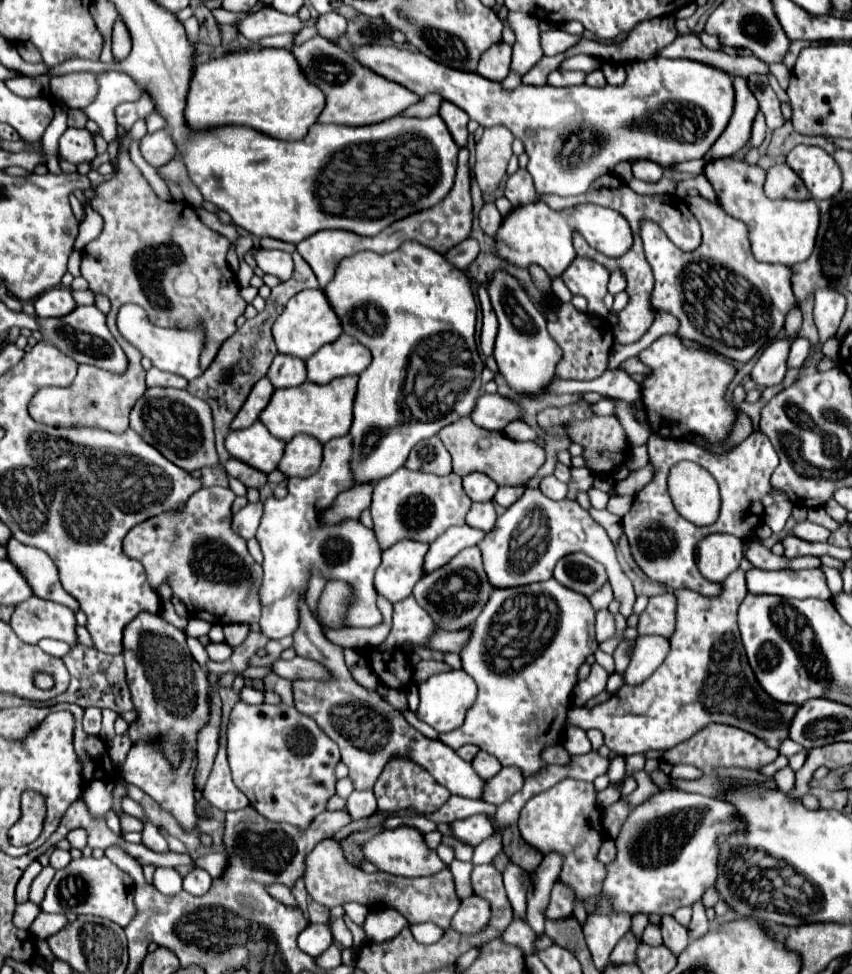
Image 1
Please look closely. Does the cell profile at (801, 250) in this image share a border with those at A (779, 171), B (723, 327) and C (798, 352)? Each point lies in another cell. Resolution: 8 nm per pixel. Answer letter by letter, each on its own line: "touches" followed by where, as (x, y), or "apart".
A: touches (780, 198)
B: touches (750, 242)
C: apart

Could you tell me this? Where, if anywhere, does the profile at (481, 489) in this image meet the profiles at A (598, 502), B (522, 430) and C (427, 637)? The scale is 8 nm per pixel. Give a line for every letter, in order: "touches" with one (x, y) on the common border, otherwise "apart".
A: apart
B: apart
C: apart

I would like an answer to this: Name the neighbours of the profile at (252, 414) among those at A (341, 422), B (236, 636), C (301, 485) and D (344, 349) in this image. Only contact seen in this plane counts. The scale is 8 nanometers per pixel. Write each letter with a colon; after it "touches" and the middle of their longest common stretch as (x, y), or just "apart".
A: touches (267, 404)
B: apart
C: apart
D: apart

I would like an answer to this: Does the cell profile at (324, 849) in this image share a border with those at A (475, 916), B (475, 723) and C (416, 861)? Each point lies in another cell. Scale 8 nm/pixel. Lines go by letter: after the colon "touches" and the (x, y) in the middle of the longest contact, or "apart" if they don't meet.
A: touches (454, 914)
B: apart
C: touches (408, 876)

